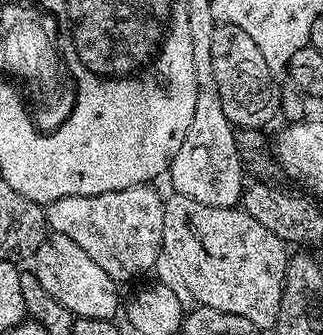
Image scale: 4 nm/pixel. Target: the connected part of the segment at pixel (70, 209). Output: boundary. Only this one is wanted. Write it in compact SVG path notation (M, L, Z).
M151 184L135 185L134 187L126 187L125 189L119 189L118 191L106 191L106 195L86 195L85 197L63 197L57 201L52 202L47 206L46 216L48 218L48 228L52 233L61 233L66 235L67 238L74 240L78 243L79 247L82 247L94 262L98 263L99 267L102 267L106 271L107 275L110 275L110 279L117 283L123 283L123 281L132 281L135 277L140 277L143 273L148 273L156 265L156 260L161 260L162 250L164 247L164 240L162 239L162 223L164 222L164 197L158 190L152 189Z

